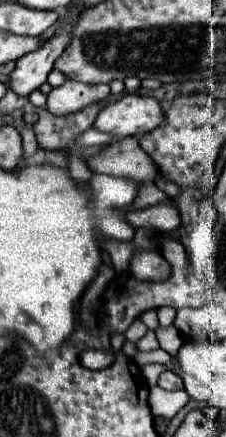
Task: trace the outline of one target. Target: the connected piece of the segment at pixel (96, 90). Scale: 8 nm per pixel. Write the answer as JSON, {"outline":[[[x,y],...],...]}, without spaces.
{"outline":[[[67,79],[61,87],[51,89],[47,95],[47,109],[53,115],[71,115],[95,101],[109,95],[109,85],[83,85],[79,81]]]}

